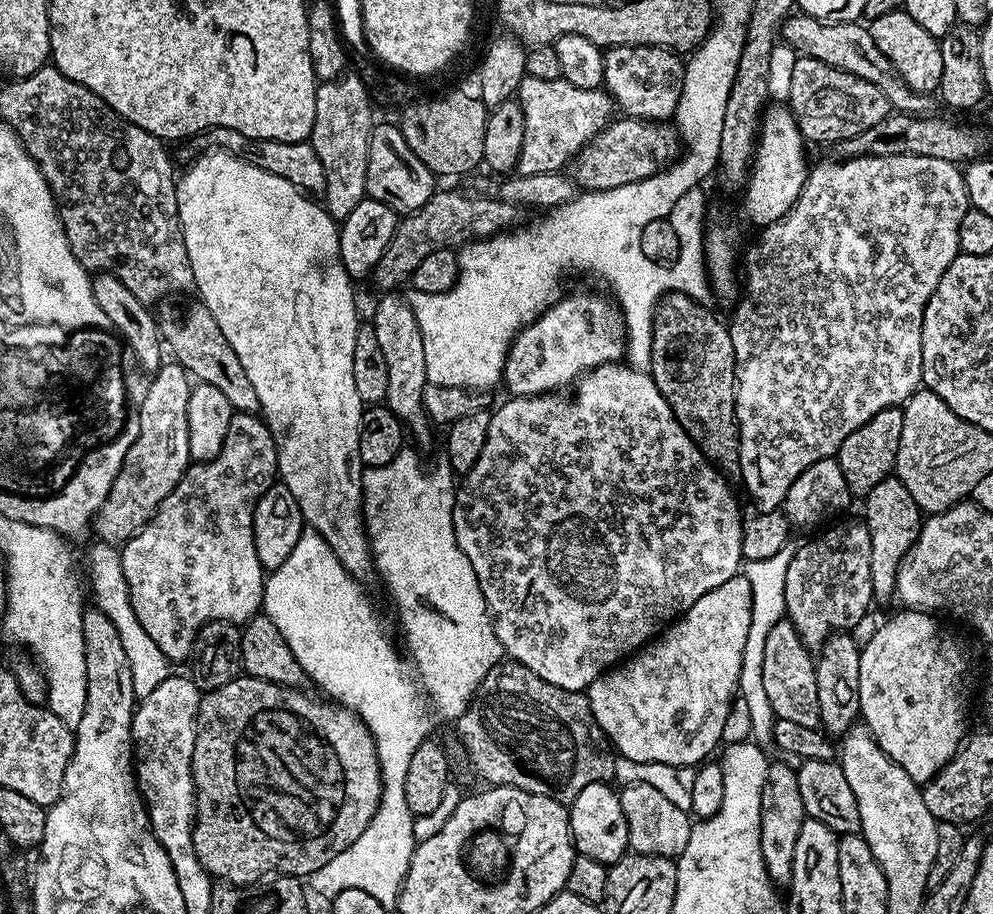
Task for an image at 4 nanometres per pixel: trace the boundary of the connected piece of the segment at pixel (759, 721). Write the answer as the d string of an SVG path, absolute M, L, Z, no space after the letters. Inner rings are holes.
M791 543L783 544L770 558L750 560L743 565L742 575L750 582L752 591L752 613L750 614L750 634L746 634L746 650L742 650L742 670L738 696L745 700L750 710L751 739L761 746L772 744L772 727L778 716L772 712L769 695L762 686L762 658L765 657L766 638L777 620L785 615L784 587L786 586L786 566L794 551Z

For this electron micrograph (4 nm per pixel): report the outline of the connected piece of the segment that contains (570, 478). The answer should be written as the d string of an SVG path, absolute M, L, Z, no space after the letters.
M624 362L598 364L585 371L576 386L572 400L559 400L556 394L512 396L496 413L493 411L489 415L482 454L478 454L478 462L463 473L456 489L452 521L458 546L462 554L470 558L470 566L474 566L478 586L492 618L492 629L496 631L505 653L538 674L538 678L562 690L584 692L602 673L643 648L661 629L683 616L686 609L702 598L702 594L737 575L742 568L744 535L742 504L736 501L727 482L711 468L713 465L706 459L700 445L676 421L676 415L647 371L627 368Z

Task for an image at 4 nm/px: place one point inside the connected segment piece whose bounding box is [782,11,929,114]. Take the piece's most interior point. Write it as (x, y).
(847, 46)

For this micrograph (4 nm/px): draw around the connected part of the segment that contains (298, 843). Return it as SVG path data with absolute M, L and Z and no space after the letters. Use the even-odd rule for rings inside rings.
M241 674L236 679L226 682L226 686L218 686L218 690L203 693L200 697L192 759L192 777L196 787L196 821L192 833L198 862L202 862L209 876L217 881L229 884L254 884L261 878L268 878L273 874L297 878L311 877L312 872L322 870L322 866L326 866L330 858L338 858L338 854L342 854L342 850L350 847L358 838L358 834L366 830L368 823L376 819L381 790L376 739L355 712L335 702L329 702L319 695L316 697L307 696L308 694L307 691L298 688L287 688L269 680L259 680Z

